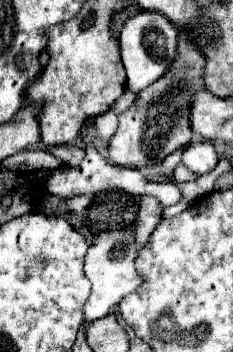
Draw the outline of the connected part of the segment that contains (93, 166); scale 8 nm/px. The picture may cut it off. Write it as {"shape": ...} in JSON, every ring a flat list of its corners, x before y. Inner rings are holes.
{"shape":[[86,148,86,156,76,168,70,168,68,172,62,172,62,174,60,172,50,174,44,188,46,188,46,192,62,196,62,198,68,198,74,194,100,194,104,190,124,190,132,196,152,196,160,202,162,208,176,204,181,198,180,191,172,183,150,182,136,168,122,168,122,166,110,164,104,160,104,156,100,152,96,152,96,148]]}

